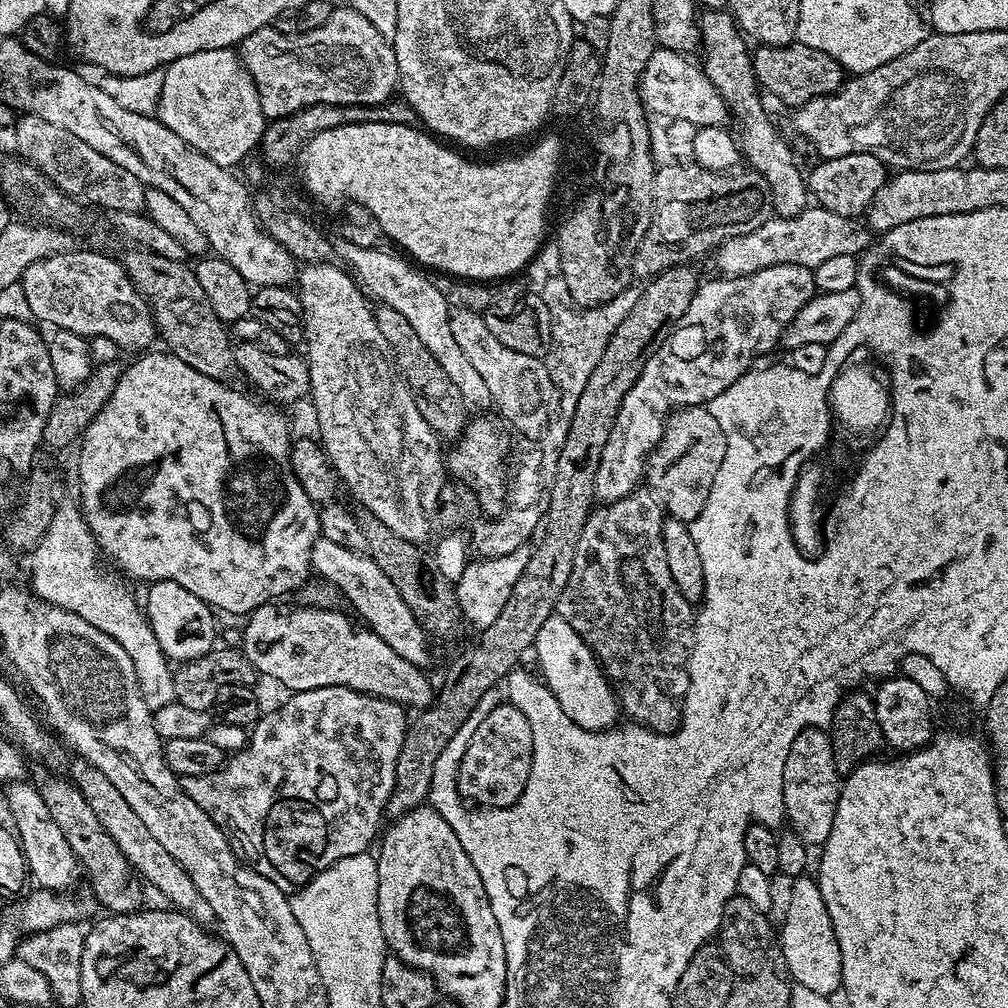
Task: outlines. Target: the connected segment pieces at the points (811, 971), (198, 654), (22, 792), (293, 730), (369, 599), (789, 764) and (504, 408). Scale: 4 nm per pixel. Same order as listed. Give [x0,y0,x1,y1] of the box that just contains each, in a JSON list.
[[778,877,844,992],[147,580,217,662],[4,781,78,891],[182,686,410,890],[311,537,430,667],[782,728,841,846],[450,310,556,436]]

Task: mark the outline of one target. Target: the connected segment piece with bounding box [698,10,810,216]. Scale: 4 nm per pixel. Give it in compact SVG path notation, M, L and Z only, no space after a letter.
M704 10L699 13L698 19L700 21L700 42L702 45L702 53L704 52L704 60L702 59L703 70L706 73L706 75L708 75L708 77L710 78L714 87L717 88L717 90L719 90L719 92L721 92L722 95L724 95L727 107L731 109L731 111L733 108L733 110L736 111L738 115L740 115L741 122L744 123L744 133L742 134L739 133L738 136L739 149L742 153L743 159L745 161L749 160L749 162L752 163L749 165L751 165L751 167L755 169L755 171L760 172L762 174L762 178L766 178L766 182L768 184L771 184L772 211L773 213L775 213L775 215L797 216L798 214L802 214L805 210L807 210L810 207L810 193L808 190L808 181L806 179L805 173L803 171L800 173L800 168L798 165L796 165L796 160L794 157L792 157L792 152L790 149L788 149L787 142L784 141L783 138L780 137L778 133L776 133L776 124L774 121L771 120L770 117L768 117L768 112L766 109L764 109L763 102L760 101L760 95L762 96L762 92L756 82L756 69L754 67L754 60L753 57L750 55L750 48L748 52L749 41L746 39L745 33L740 31L740 25L736 23L736 17L733 16L731 11L728 10Z

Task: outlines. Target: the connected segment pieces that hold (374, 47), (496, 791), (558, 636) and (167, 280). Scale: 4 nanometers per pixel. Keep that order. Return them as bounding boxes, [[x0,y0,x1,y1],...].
[[238,6,400,120],[458,702,534,808],[534,614,622,732],[122,246,236,381]]

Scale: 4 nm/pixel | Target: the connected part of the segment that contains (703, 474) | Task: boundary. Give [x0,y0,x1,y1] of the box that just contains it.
[646,407,726,522]

